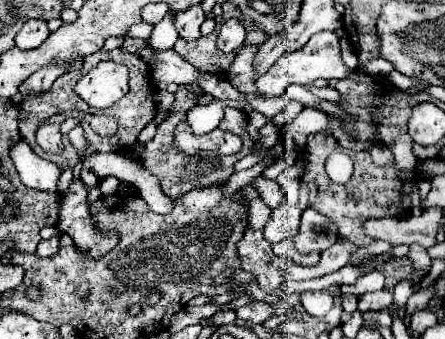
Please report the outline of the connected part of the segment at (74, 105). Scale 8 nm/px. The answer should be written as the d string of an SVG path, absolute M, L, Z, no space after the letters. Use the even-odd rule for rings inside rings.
M72 72L66 74L66 86L62 86L62 88L58 88L58 84L56 84L56 86L52 86L50 92L42 94L42 96L24 98L22 110L26 110L26 112L20 112L20 116L18 116L20 134L22 134L26 140L30 140L32 150L34 150L36 154L40 154L42 158L48 158L48 160L54 160L54 162L56 162L56 156L46 154L46 152L36 144L34 132L36 132L38 124L44 122L46 118L54 116L54 114L70 112L70 110L80 110L80 112L90 112L90 114L98 115L96 108L88 106L84 100L80 100L80 98L76 96L76 92L74 92L74 88L72 88L72 86L76 84L76 80L80 78L80 76L76 76L76 74L78 74L78 72L74 72L74 76L72 76Z

